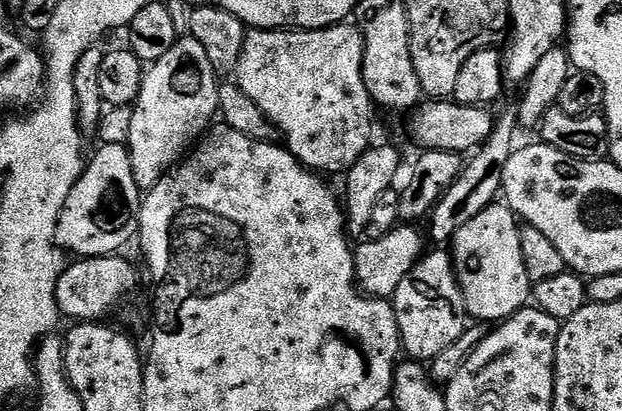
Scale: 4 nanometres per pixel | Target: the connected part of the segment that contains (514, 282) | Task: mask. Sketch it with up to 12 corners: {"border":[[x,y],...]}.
{"border":[[504,202],[451,240],[466,312],[496,325],[531,299]]}

